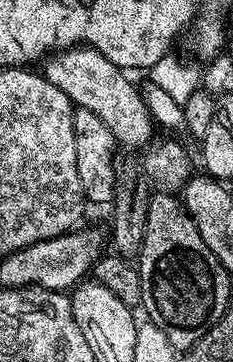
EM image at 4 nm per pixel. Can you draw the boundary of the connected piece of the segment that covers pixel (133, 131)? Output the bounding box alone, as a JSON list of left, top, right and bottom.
[41,45,157,149]

